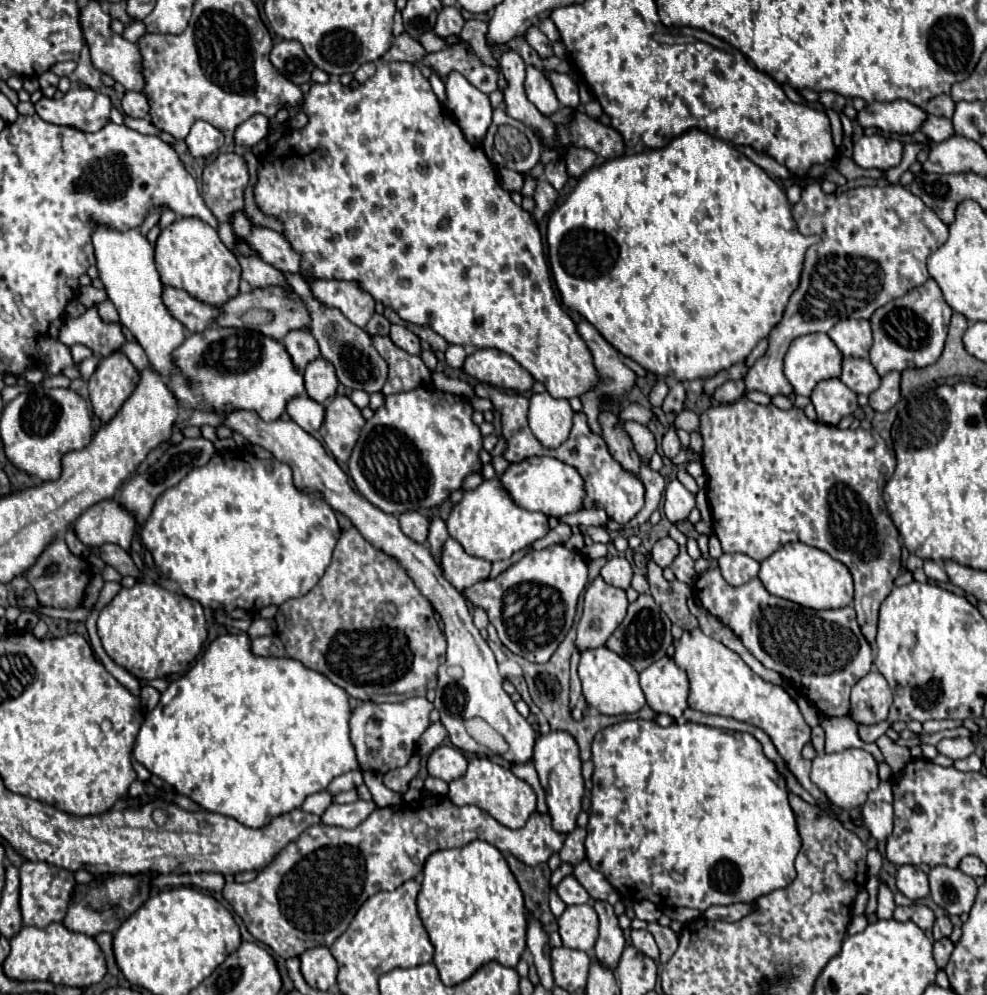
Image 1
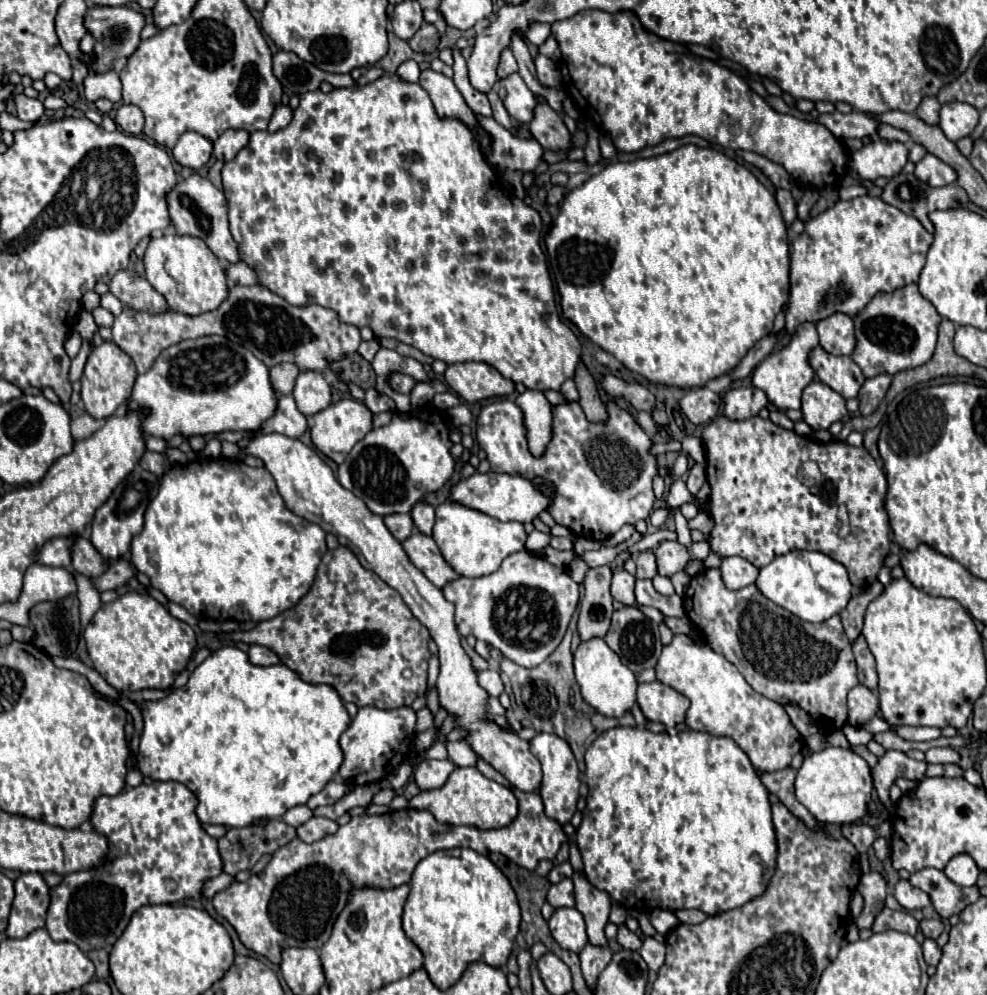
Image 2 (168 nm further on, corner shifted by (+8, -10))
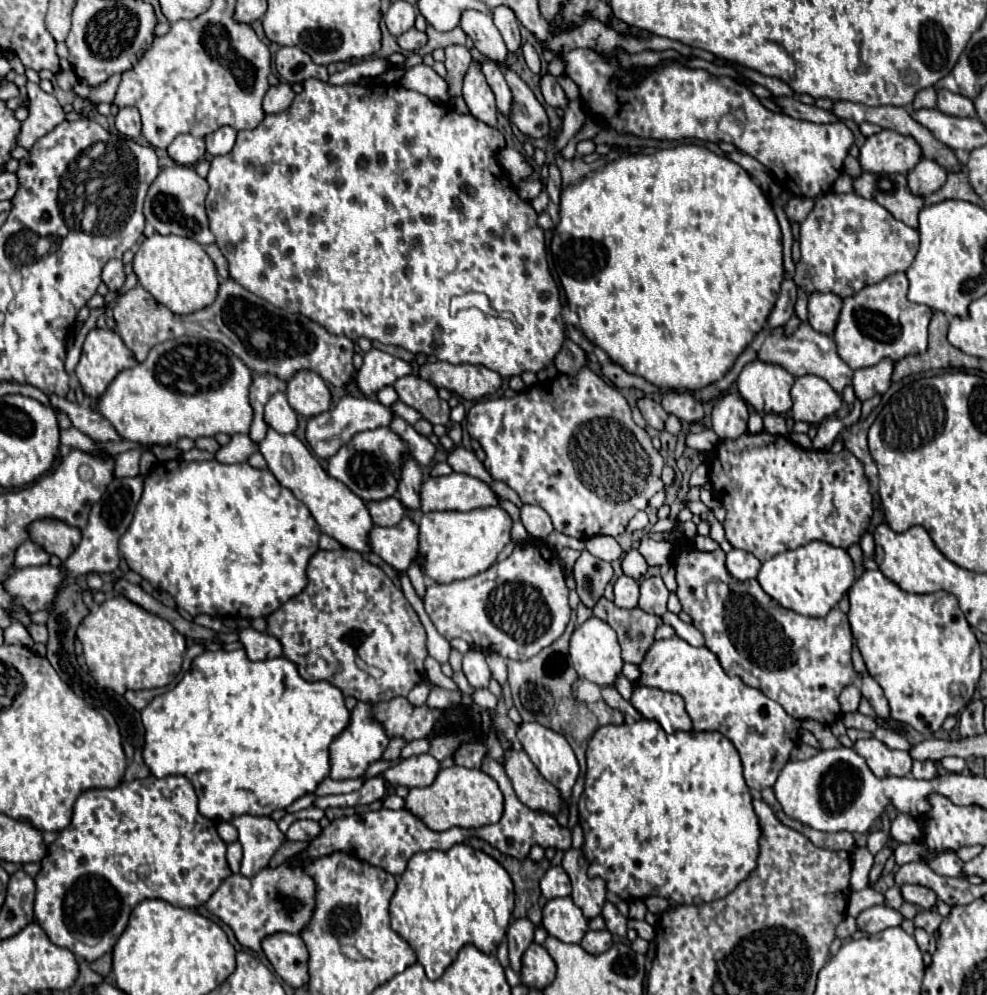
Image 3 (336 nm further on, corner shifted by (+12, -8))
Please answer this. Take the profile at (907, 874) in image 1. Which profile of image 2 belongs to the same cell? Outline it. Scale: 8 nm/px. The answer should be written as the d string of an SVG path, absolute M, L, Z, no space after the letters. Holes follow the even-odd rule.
M899 880L899 882L895 884L895 892L893 892L893 896L897 898L897 902L899 902L905 910L925 908L925 906L931 904L929 896L927 896L923 890L915 888L909 880Z

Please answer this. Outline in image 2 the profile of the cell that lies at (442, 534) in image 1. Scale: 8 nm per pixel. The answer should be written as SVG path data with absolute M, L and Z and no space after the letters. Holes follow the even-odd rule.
M419 502L419 504L411 510L411 516L413 516L413 522L415 522L417 532L423 532L423 534L431 536L433 524L435 524L435 510L433 510L431 506Z

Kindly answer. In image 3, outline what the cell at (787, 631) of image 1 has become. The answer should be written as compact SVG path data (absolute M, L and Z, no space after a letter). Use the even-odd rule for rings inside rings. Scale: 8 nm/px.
M677 538L675 546L677 558L673 566L683 612L687 612L693 618L693 626L705 634L705 646L719 658L723 670L779 702L785 712L797 720L815 720L831 726L841 718L837 696L845 686L855 682L851 664L853 636L847 614L835 606L823 618L801 616L765 594L757 580L739 584L739 580L731 578L725 568L723 550L699 552L687 538Z

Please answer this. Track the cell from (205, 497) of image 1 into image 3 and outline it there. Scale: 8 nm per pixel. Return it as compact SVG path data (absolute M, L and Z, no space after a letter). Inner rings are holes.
M177 458L177 460L157 464L145 476L143 496L141 496L137 508L135 508L131 526L127 528L127 532L119 540L119 550L123 552L123 556L127 560L127 566L133 572L141 574L153 588L169 592L175 598L177 606L187 610L193 616L209 614L209 616L235 616L235 618L263 618L263 616L269 616L271 612L275 612L281 604L285 604L289 598L293 598L295 594L299 594L305 588L305 584L307 584L305 568L307 568L309 558L319 550L319 536L321 536L319 526L313 520L307 506L303 502L295 500L291 490L287 490L283 486L279 488L277 478L269 470L255 470L247 462L221 464L217 460L211 460L211 462L187 462L187 460Z

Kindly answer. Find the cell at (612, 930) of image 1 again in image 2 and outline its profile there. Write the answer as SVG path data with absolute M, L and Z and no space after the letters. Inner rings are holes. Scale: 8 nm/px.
M573 874L575 882L575 900L577 900L577 910L583 914L585 924L587 924L587 936L589 944L595 946L607 946L605 938L605 926L609 920L609 908L611 908L611 898L607 892L597 890L589 880L581 874Z

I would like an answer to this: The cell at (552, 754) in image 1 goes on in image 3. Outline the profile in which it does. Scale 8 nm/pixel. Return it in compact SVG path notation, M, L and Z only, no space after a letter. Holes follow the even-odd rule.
M521 722L517 728L517 740L523 744L523 750L527 752L527 756L531 758L531 762L535 764L535 768L541 772L541 776L551 782L553 786L557 786L561 790L561 796L565 800L569 800L571 796L571 788L579 776L579 766L577 766L577 758L573 748L569 746L569 742L553 732L547 726L541 726L539 722Z

